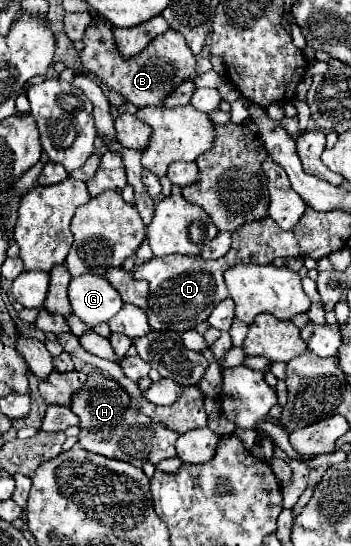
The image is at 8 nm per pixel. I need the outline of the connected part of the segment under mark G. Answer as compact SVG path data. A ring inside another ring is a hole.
M80 275L70 281L68 299L76 317L88 327L106 323L122 309L118 291L100 275Z

